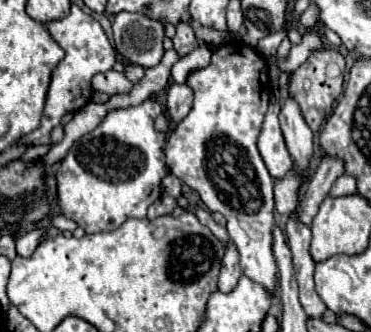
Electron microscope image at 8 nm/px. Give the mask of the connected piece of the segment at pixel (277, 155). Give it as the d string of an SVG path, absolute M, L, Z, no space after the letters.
M275 93L271 97L271 105L269 105L269 111L267 111L267 117L265 117L265 125L263 125L263 131L261 131L261 137L259 137L259 153L269 169L269 175L277 181L277 179L283 179L287 171L293 169L293 159L285 147L285 139L283 139L283 133L279 129L279 107L281 107L281 101L279 101L279 95Z

